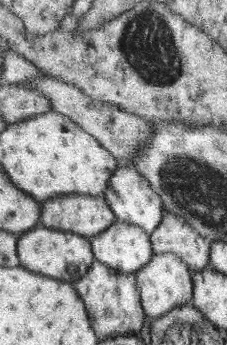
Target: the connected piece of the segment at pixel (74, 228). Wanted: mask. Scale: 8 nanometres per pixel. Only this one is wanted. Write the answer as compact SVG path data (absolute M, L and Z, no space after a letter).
M62 195L46 200L41 225L91 239L105 232L115 221L114 210L102 196Z

